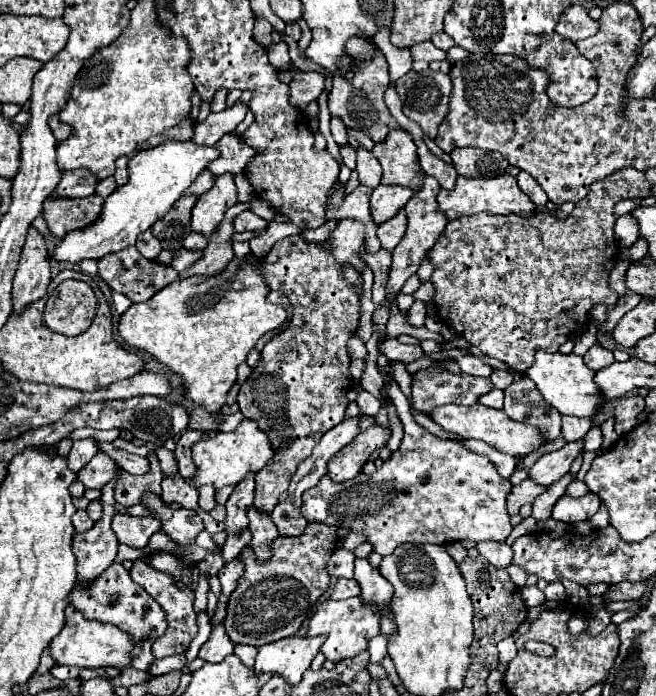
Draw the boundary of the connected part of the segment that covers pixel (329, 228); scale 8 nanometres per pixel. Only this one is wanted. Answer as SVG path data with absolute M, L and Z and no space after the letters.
M327 220L321 228L317 228L317 230L303 230L301 234L309 242L319 242L319 244L325 246L329 242L329 238L331 238L331 232L337 228L337 224L339 224L339 220Z

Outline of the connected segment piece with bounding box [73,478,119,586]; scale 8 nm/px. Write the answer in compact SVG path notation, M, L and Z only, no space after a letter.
M117 478L109 480L105 488L101 490L101 502L103 502L103 516L95 522L91 532L75 534L73 538L73 552L77 556L77 580L85 586L93 578L97 578L103 570L109 568L109 564L117 556L119 542L115 538L115 532L111 530L111 520L117 514L115 508L115 484Z

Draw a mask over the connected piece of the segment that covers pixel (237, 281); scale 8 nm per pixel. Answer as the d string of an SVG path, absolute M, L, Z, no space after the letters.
M233 258L225 272L211 278L177 280L177 284L165 286L147 302L133 304L119 320L119 336L123 342L129 348L151 354L159 364L177 374L185 388L183 400L191 402L193 406L201 406L211 414L219 412L225 404L225 396L237 380L237 366L245 362L249 350L265 332L279 328L287 318L287 312L281 306L269 304L265 300L269 288L261 278L259 260L255 260L253 266L241 266L241 262L241 258Z

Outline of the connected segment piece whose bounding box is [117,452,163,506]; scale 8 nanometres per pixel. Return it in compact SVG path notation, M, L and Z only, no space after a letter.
M151 452L149 456L151 462L151 472L145 476L133 476L127 472L121 472L119 476L119 484L117 484L117 494L119 494L119 502L123 506L133 506L139 504L139 498L143 492L153 492L153 494L161 494L161 468L157 462L157 456Z

